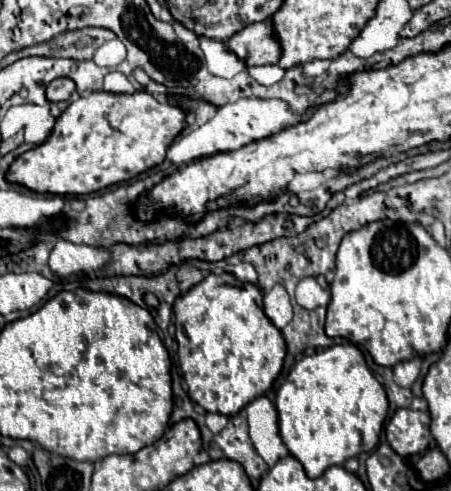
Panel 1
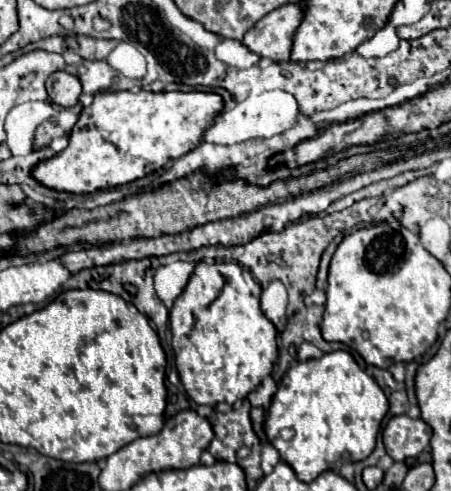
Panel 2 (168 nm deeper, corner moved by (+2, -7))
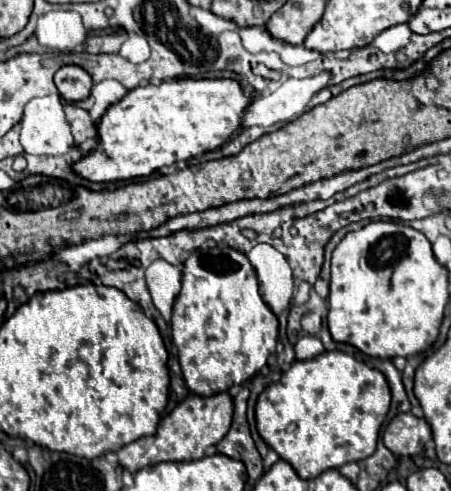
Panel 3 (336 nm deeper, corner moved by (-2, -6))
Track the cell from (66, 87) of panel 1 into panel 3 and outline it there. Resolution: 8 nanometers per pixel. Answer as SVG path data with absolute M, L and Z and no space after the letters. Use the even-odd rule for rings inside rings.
M62 66L54 74L54 82L56 82L60 96L68 102L86 100L90 94L90 88L92 88L90 74L80 66Z

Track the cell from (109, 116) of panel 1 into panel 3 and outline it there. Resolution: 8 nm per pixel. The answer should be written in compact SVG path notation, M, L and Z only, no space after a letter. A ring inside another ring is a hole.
M176 78L170 82L138 86L130 90L118 104L110 106L98 124L98 148L74 164L74 172L90 182L130 180L136 176L150 176L162 166L170 166L176 160L188 160L204 152L218 150L228 138L240 132L240 118L244 118L244 106L248 106L244 88L232 78Z

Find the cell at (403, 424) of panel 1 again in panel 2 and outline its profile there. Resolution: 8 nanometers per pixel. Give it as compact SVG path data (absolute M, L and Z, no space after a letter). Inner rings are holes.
M396 415L388 421L388 425L382 431L382 439L384 439L384 447L386 453L394 459L394 461L406 461L408 457L418 457L430 443L432 437L432 429L430 425L426 425L422 419L410 419L408 415Z

